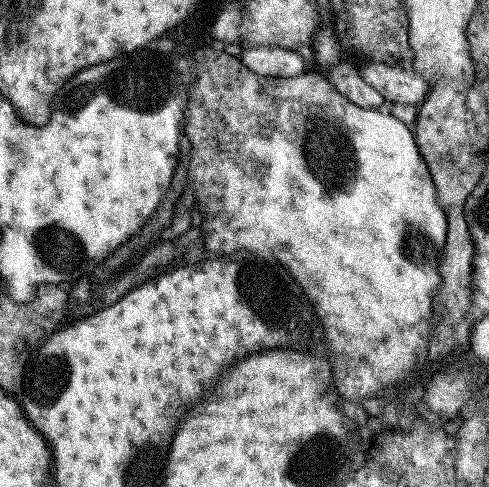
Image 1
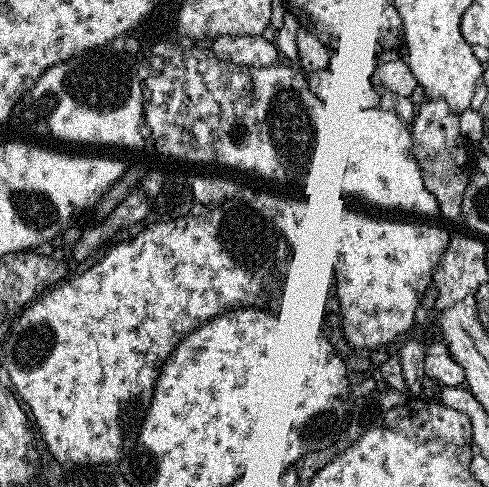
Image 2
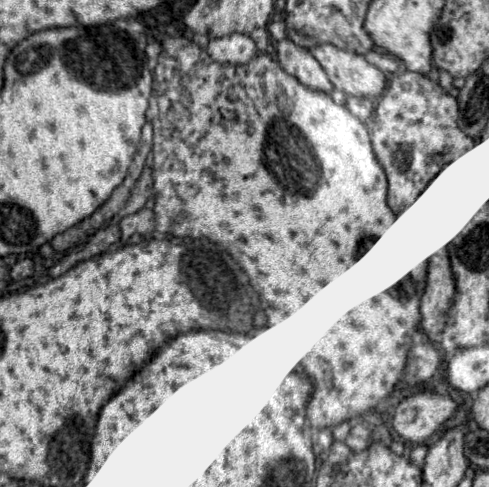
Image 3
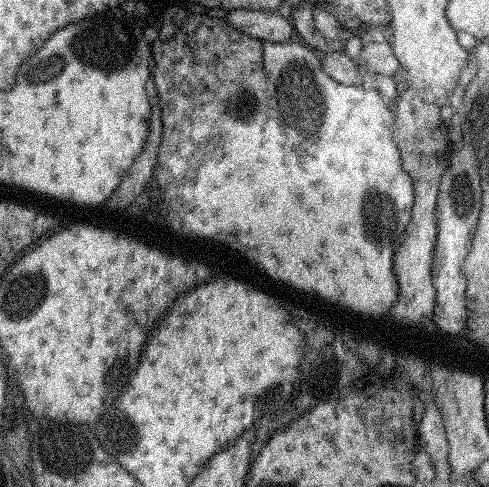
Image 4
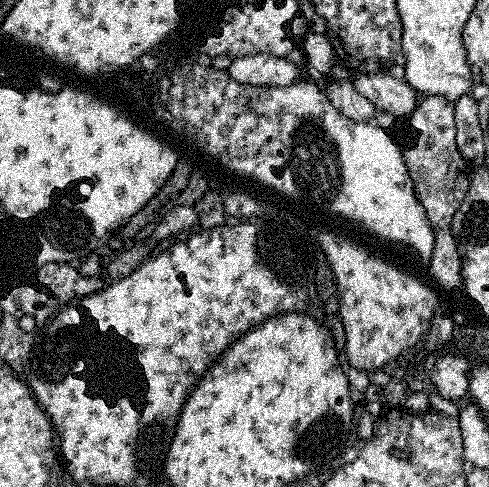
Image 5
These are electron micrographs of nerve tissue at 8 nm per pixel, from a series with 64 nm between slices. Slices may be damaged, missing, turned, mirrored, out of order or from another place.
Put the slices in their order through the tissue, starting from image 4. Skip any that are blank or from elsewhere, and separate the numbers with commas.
4, 2, 5, 1, 3

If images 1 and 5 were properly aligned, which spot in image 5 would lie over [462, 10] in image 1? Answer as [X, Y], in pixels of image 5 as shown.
[458, 12]

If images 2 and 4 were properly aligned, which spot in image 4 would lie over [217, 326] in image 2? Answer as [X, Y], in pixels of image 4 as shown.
[215, 290]

